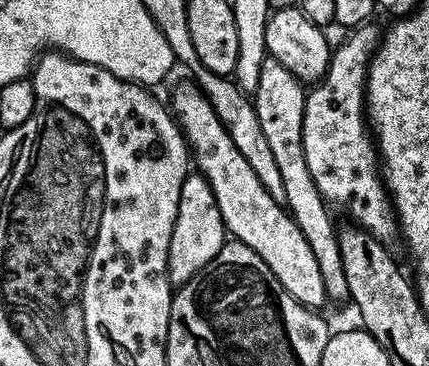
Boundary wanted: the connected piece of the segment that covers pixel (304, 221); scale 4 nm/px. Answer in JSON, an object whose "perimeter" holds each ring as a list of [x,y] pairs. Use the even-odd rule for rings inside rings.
{"perimeter":[[[267,57],[260,69],[260,81],[252,93],[252,100],[259,118],[260,126],[268,139],[269,148],[277,168],[280,169],[281,180],[284,181],[285,206],[296,221],[296,225],[304,233],[308,245],[312,245],[312,253],[316,253],[316,265],[320,265],[320,273],[324,277],[324,289],[331,300],[350,299],[348,283],[345,280],[344,264],[340,257],[338,231],[330,220],[331,208],[320,197],[320,189],[316,189],[316,181],[312,181],[312,173],[308,173],[308,161],[304,161],[304,105],[307,88],[280,61]]]}

